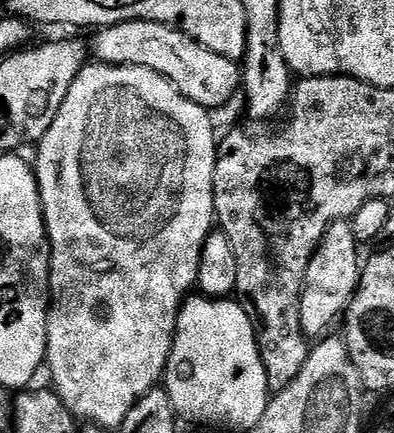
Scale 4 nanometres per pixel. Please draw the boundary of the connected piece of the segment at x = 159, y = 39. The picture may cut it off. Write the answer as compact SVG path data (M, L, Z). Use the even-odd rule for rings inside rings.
M133 20L114 24L97 33L97 59L103 64L139 64L148 70L156 70L175 84L189 100L201 108L215 110L222 108L243 87L242 70L235 61L214 54L186 32L167 24L147 20Z

